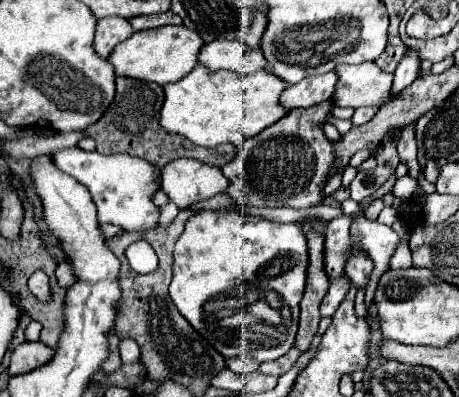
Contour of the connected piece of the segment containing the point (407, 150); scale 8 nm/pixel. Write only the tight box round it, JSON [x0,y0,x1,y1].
[398,123,420,179]

